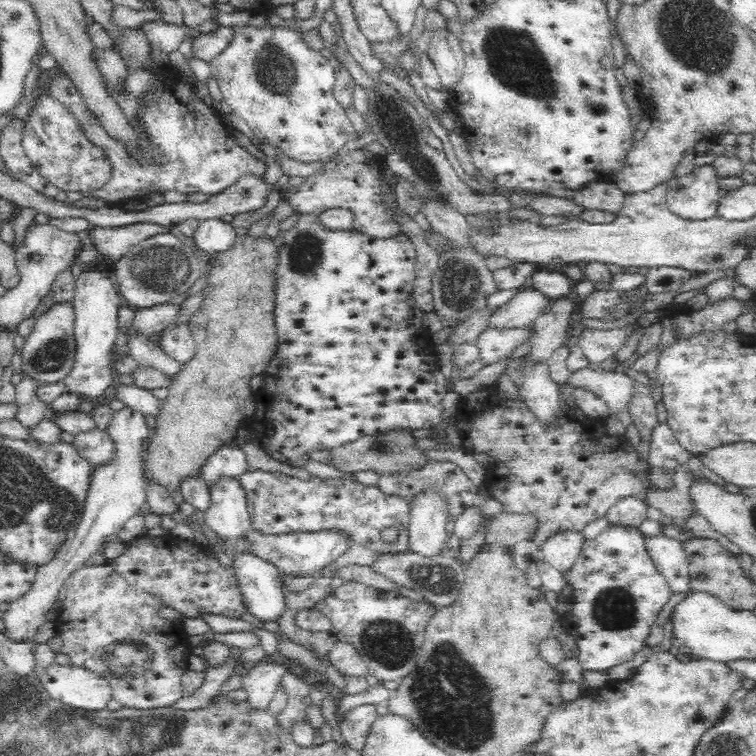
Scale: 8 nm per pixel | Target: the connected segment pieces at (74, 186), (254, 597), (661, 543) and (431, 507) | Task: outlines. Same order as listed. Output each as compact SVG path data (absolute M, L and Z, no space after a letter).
M42 91L37 98L31 113L24 119L26 128L24 128L24 138L22 138L22 145L25 154L28 156L32 167L36 171L48 179L56 188L77 193L88 193L89 191L98 190L110 180L110 162L107 160L107 155L100 149L87 140L86 135L83 134L83 129L75 123L74 116L63 107L62 104L55 102L52 98Z
M236 551L232 560L233 574L247 611L262 622L277 621L287 610L283 578L277 569L254 553Z
M664 535L645 537L645 547L651 560L673 594L692 591L689 568L691 554L689 550L682 549L680 543Z
M426 491L410 506L408 527L409 550L423 558L440 556L447 541L446 517L442 515L442 502L435 492Z

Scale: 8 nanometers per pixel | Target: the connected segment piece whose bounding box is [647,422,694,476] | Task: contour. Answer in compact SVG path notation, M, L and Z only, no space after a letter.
M666 422L653 428L652 434L650 434L647 459L650 466L660 468L664 473L672 476L678 466L686 466L686 462L693 455L680 446Z

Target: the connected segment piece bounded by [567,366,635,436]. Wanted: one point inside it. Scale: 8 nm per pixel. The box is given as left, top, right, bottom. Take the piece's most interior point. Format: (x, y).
(614, 388)

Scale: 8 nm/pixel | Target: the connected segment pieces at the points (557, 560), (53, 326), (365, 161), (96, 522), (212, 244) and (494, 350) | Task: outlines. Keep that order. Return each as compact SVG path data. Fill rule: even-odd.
M581 532L558 533L552 539L541 544L540 549L544 554L543 561L556 568L560 573L566 572L578 559L584 541L584 535Z
M72 301L54 303L46 312L36 317L33 330L25 337L21 350L21 374L28 375L41 383L60 382L70 374L76 360L74 336L75 310Z
M354 149L345 155L332 170L312 172L295 192L284 195L294 212L318 213L331 208L349 208L354 213L354 229L376 238L389 239L401 233L400 226L390 216L382 200L382 180L380 176L380 160L366 149Z
M130 408L117 410L114 420L110 420L108 428L104 431L114 445L114 456L110 456L106 464L96 464L90 468L90 482L85 496L83 517L75 528L75 537L65 542L56 559L37 568L30 591L10 603L10 608L2 615L1 619L6 626L3 636L15 644L26 643L28 638L32 638L38 632L38 628L47 622L46 615L58 599L59 589L66 578L81 568L84 562L97 552L100 545L104 544L104 538L117 533L122 524L138 513L146 501L144 487L146 480L143 470L145 453L142 451L142 440L149 436L150 430L146 424L145 414Z
M213 217L200 221L191 237L194 238L197 248L203 250L202 252L213 254L230 248L237 234L238 231L230 223Z
M533 322L524 326L524 328L492 328L486 327L486 330L478 335L477 345L480 349L480 360L485 365L493 364L508 356L512 350L518 347L529 346L529 340L533 335Z

